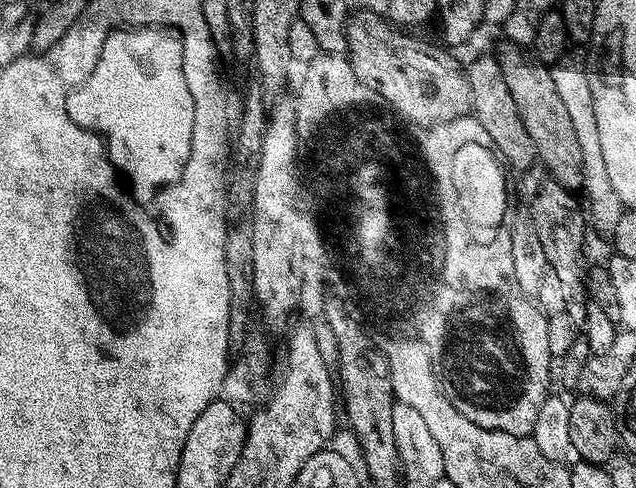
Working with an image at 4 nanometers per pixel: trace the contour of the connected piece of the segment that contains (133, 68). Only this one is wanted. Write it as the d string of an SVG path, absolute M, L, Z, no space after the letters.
M122 27L120 34L121 37L109 41L109 49L105 49L97 73L93 73L93 81L73 97L73 105L69 105L73 114L69 117L82 129L90 129L104 138L109 160L124 176L125 173L129 176L132 196L145 203L153 192L177 182L185 172L193 138L193 96L187 91L181 38L174 30L168 27Z

